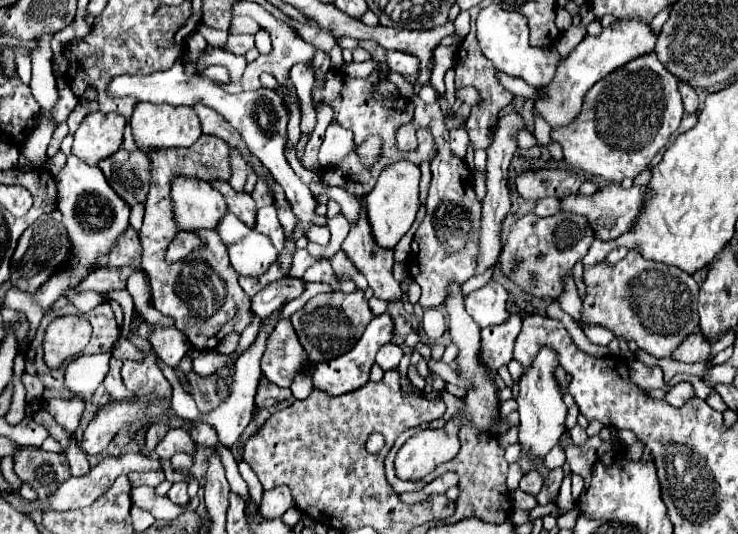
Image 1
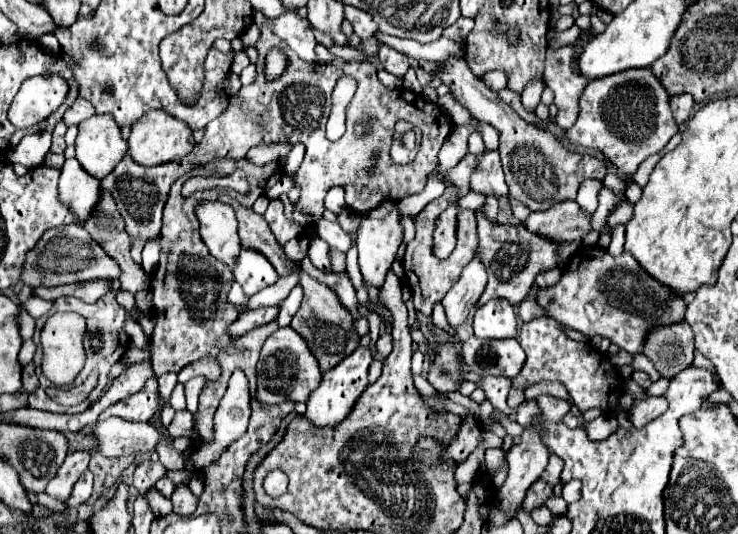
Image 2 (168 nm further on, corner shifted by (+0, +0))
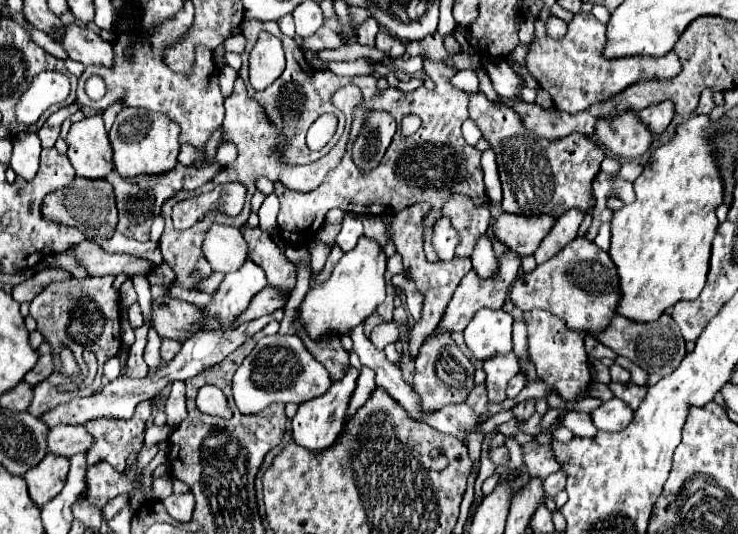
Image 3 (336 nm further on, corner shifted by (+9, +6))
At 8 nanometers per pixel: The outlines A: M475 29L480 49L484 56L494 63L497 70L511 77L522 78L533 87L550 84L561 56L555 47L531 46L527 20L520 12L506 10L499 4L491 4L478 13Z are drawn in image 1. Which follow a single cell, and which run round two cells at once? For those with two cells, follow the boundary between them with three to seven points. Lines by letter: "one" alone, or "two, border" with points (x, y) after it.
A: one

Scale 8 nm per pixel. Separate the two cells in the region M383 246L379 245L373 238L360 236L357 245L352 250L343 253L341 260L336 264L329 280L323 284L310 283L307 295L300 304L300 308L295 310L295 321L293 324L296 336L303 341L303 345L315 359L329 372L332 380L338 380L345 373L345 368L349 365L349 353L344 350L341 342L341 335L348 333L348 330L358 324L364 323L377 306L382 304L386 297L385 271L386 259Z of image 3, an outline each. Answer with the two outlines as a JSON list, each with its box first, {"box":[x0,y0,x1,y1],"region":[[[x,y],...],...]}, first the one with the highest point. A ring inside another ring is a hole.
[{"box":[300,236,386,339],"region":[[[360,236],[352,250],[343,253],[329,280],[323,284],[310,283],[300,304],[300,317],[306,332],[313,339],[324,334],[345,335],[348,330],[364,323],[386,297],[386,259],[383,246],[373,238]]]},{"box":[293,309,349,380],"region":[[[300,309],[295,310],[293,324],[296,336],[303,341],[303,345],[315,359],[329,372],[332,380],[338,380],[345,373],[349,365],[349,353],[344,350],[340,335],[336,333],[324,334],[313,339],[305,330],[301,322]]]}]

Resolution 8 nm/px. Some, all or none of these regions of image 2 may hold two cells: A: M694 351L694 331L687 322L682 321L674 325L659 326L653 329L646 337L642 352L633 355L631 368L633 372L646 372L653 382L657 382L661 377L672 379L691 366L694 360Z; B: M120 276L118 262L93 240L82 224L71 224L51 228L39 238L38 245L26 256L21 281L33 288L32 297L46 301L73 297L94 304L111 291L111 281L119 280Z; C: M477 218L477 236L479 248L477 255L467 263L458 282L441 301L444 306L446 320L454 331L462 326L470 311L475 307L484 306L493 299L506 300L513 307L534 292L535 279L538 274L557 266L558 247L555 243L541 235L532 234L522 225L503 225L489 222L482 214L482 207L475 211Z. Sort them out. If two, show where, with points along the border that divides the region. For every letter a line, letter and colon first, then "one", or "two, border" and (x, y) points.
A: two, border (640, 352), (647, 357), (660, 377)
B: two, border (110, 281), (97, 278), (54, 286), (39, 286), (33, 289)
C: two, border (478, 254), (479, 262), (485, 270), (486, 282), (483, 291), (477, 299), (476, 306)

